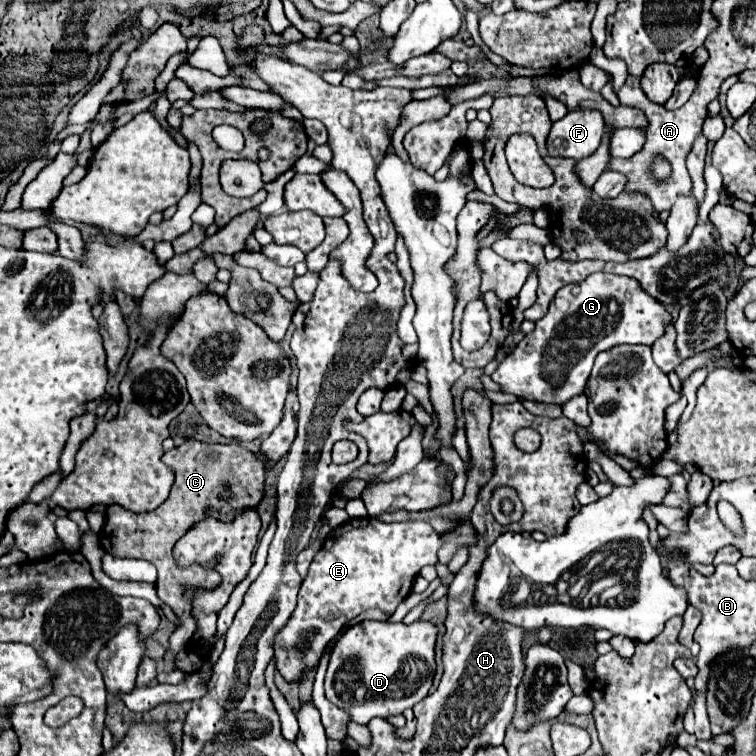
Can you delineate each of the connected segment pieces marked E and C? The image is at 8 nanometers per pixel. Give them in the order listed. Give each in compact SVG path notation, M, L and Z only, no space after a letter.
M358 518L334 528L310 564L292 618L274 640L276 668L282 676L292 682L318 664L324 646L358 614L370 608L394 614L396 606L410 594L420 568L438 562L438 548L440 534L426 522L384 524L374 518Z
M186 440L182 446L172 448L162 456L162 462L174 472L174 484L166 502L146 514L136 514L118 504L110 504L106 508L100 544L104 552L112 556L148 560L158 568L158 598L168 604L180 620L176 630L170 634L170 648L164 654L164 672L170 674L174 670L176 654L186 646L196 630L190 616L190 602L184 598L184 588L213 590L221 580L218 572L205 570L198 564L180 570L172 560L172 548L188 526L206 514L230 522L238 512L242 512L242 508L258 506L264 498L264 462L240 444L206 444L198 440Z

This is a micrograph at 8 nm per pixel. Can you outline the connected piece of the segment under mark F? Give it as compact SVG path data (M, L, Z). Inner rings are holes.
M574 110L552 124L546 138L546 150L550 156L584 160L594 154L604 134L602 114L596 110Z

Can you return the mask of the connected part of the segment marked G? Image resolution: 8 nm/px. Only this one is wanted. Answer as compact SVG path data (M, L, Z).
M594 272L578 284L562 286L544 318L522 342L506 354L492 374L502 392L514 392L534 402L566 404L572 396L582 394L590 376L594 358L618 344L652 346L672 316L648 292L642 292L638 280L618 274Z

